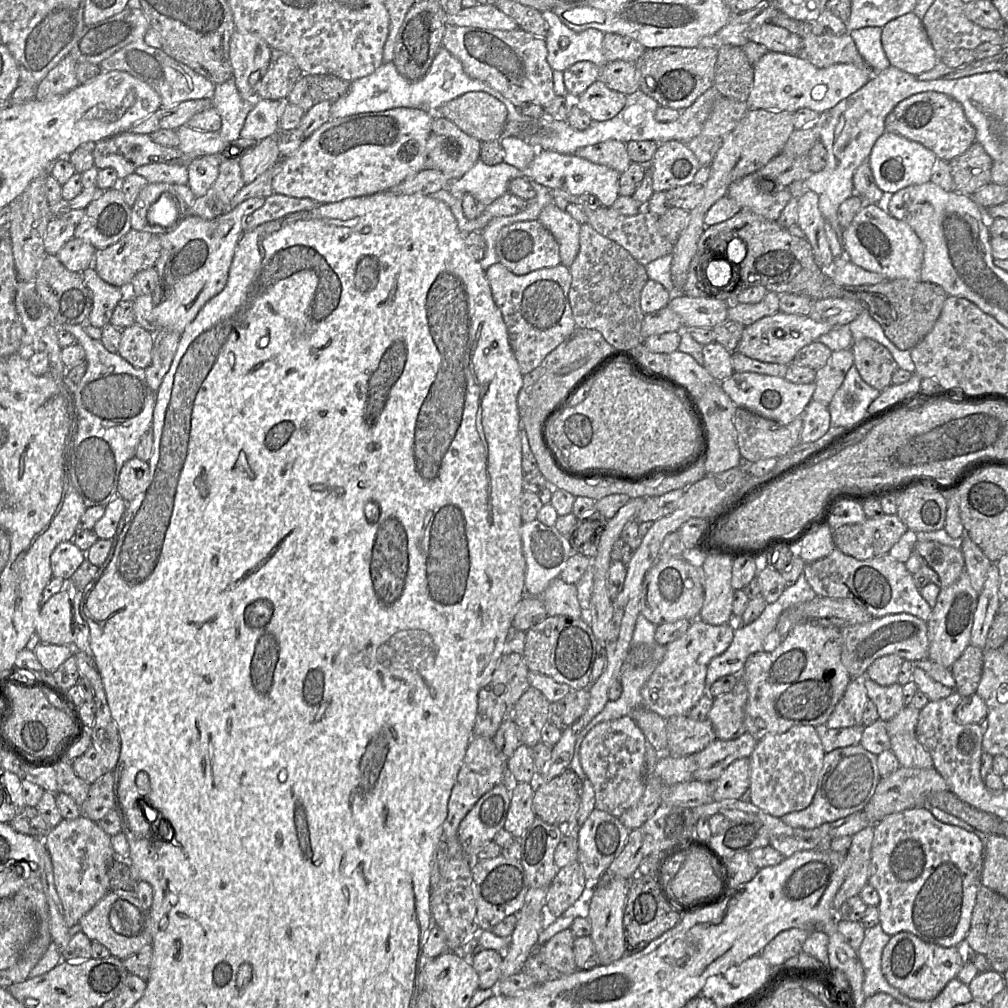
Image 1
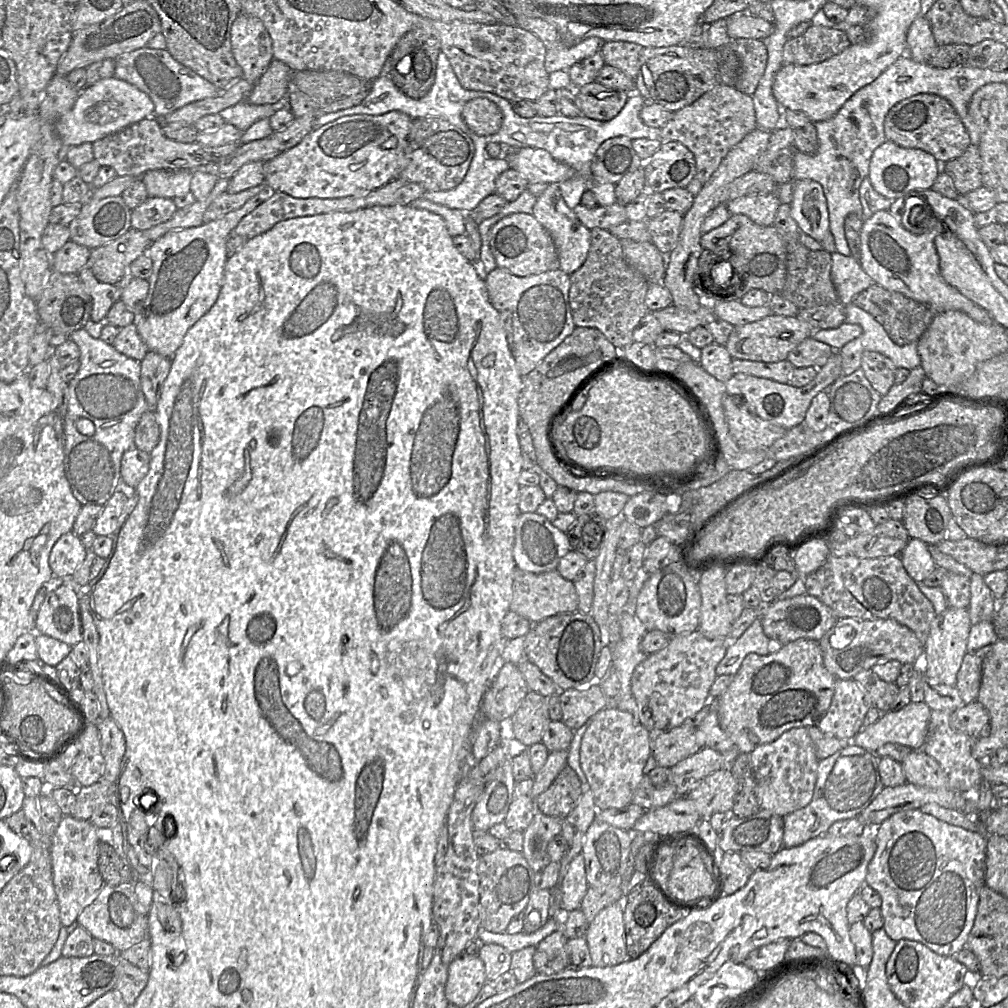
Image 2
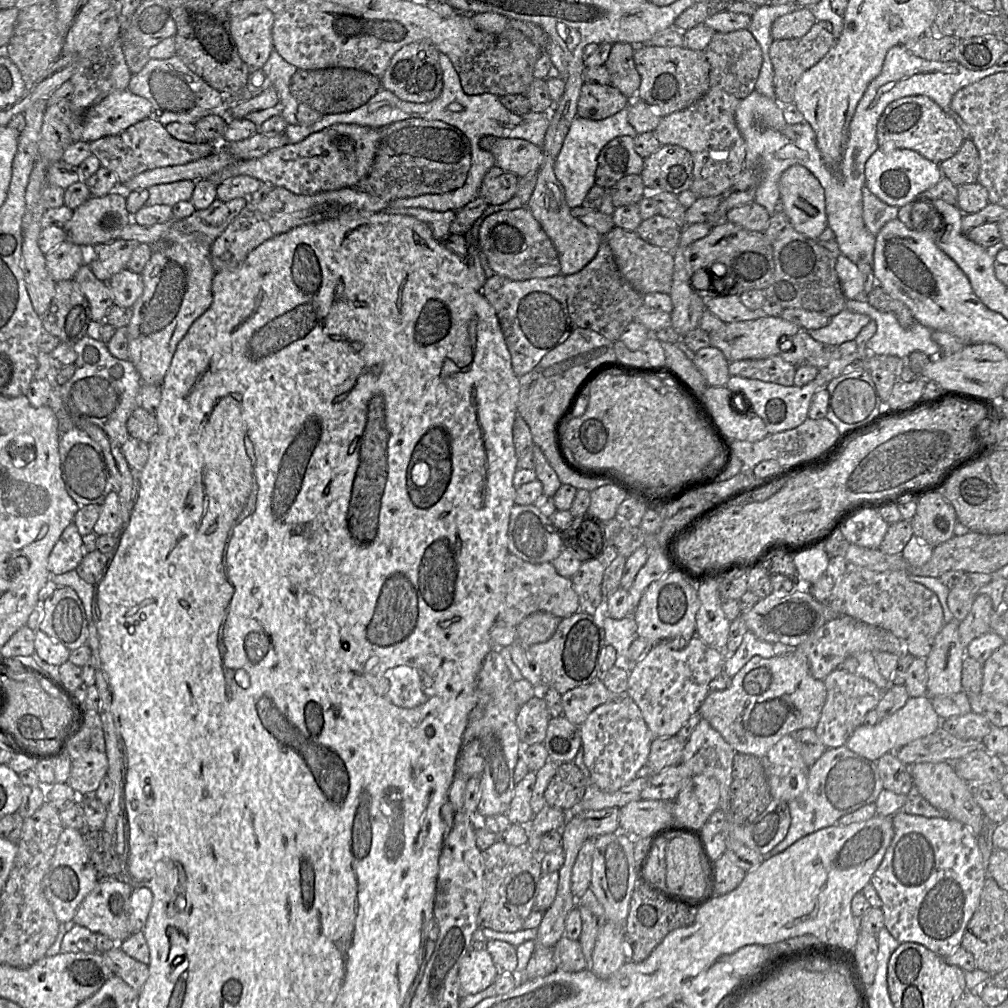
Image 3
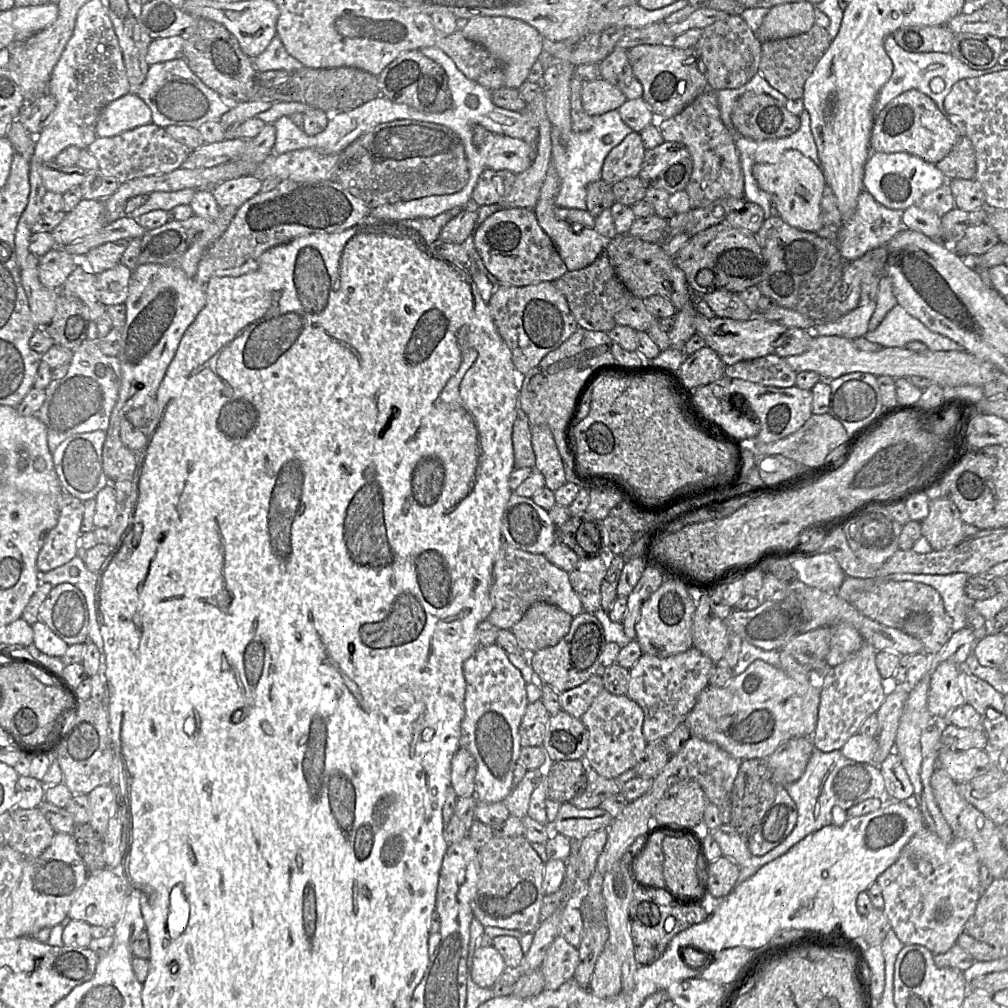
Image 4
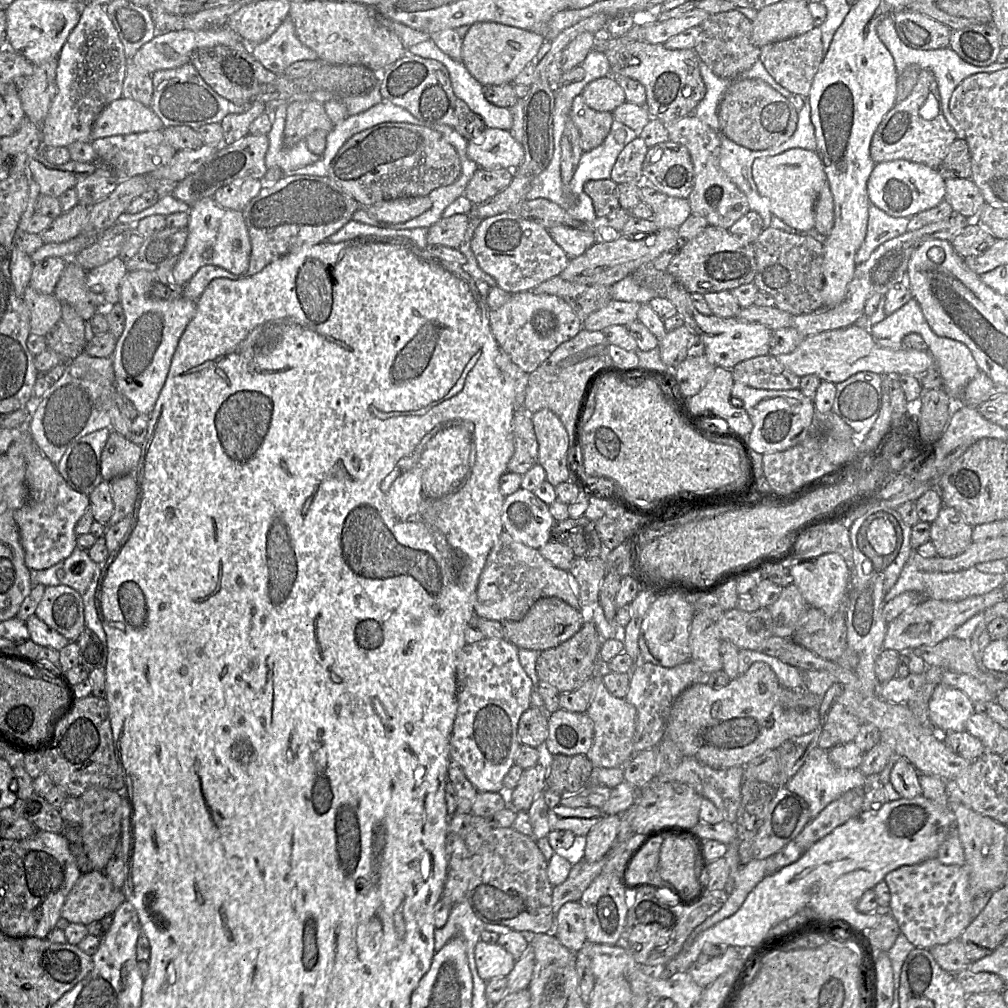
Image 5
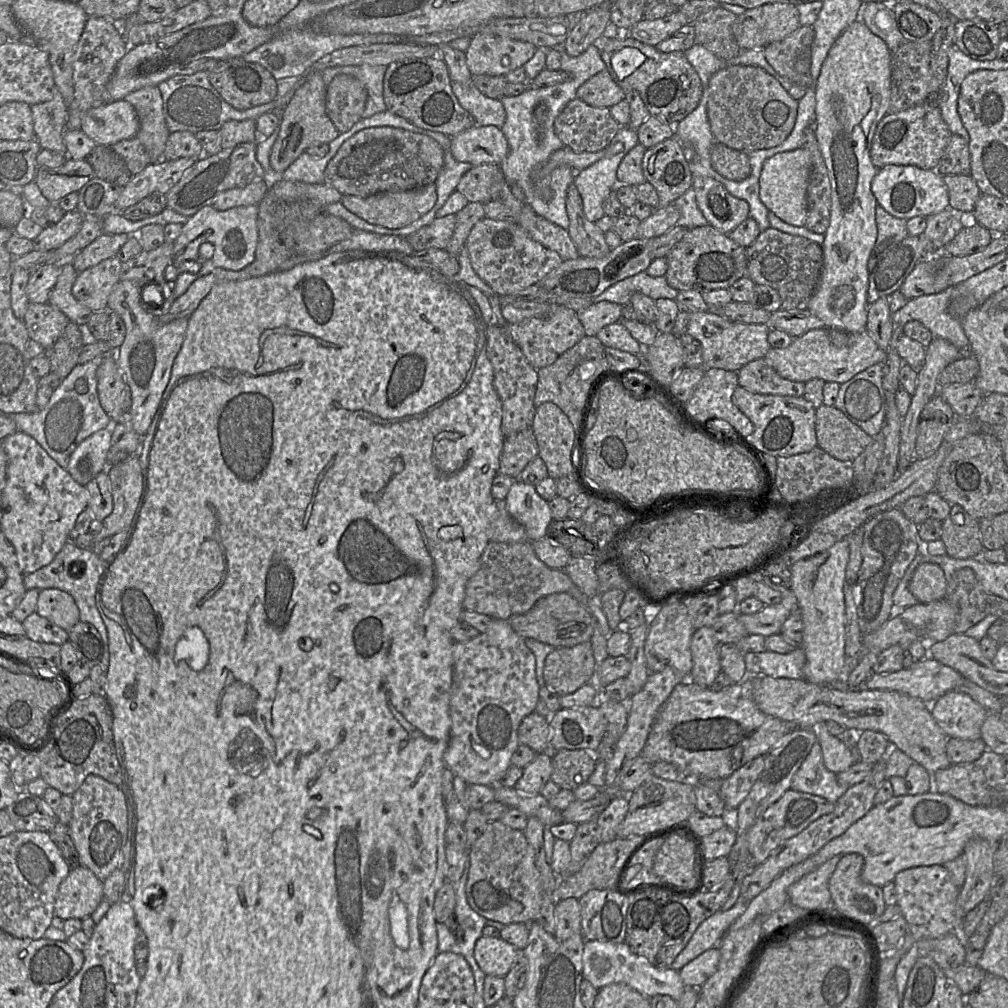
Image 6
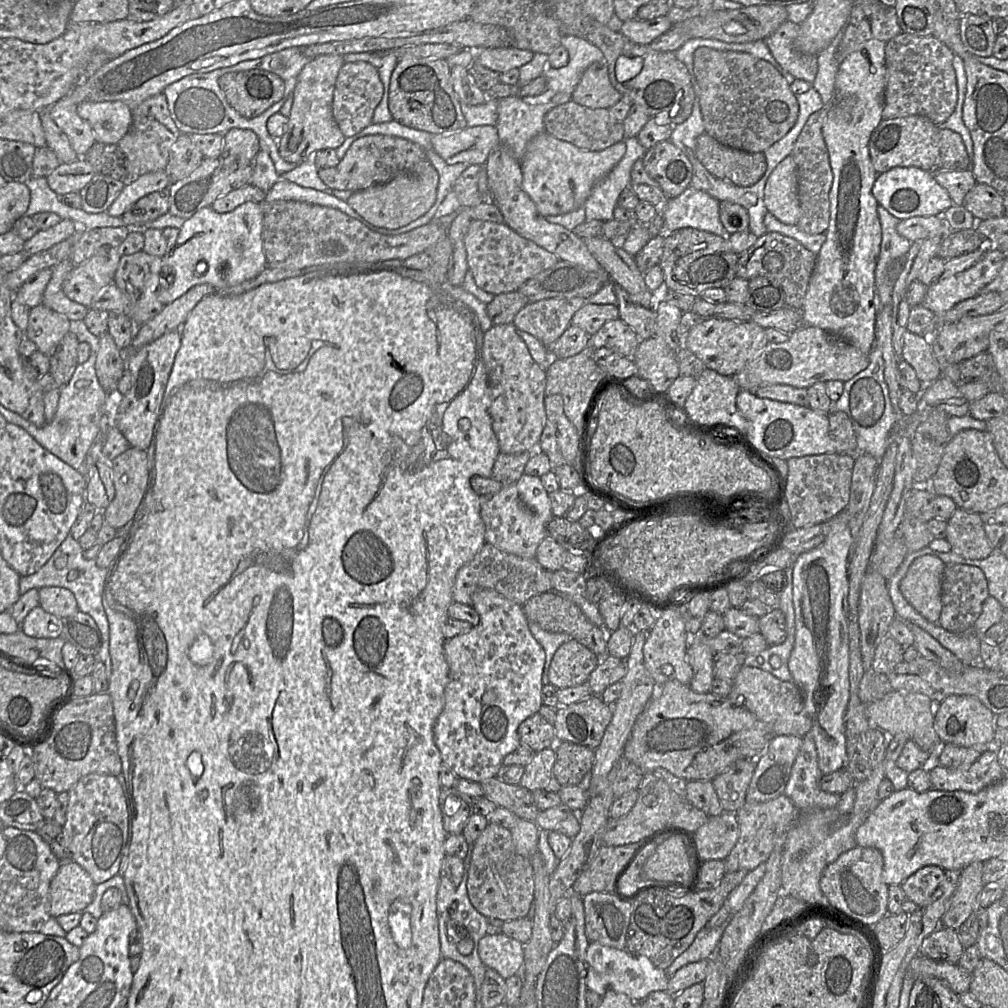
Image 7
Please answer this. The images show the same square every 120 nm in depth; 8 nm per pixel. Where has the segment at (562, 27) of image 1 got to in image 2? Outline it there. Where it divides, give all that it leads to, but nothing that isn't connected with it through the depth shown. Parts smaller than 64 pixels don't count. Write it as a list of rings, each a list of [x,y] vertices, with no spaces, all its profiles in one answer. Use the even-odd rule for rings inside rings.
[[[558,34],[558,43],[547,50],[545,69],[549,74],[558,70],[568,71],[574,64],[601,52],[604,43],[601,38],[590,37],[572,47],[567,47],[562,43]]]

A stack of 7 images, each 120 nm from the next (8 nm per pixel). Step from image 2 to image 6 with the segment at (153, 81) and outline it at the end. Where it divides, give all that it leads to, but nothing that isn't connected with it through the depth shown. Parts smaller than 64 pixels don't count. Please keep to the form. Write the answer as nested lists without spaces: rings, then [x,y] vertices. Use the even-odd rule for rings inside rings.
[[[200,71],[191,75],[176,75],[158,85],[163,100],[163,113],[170,132],[188,131],[193,134],[203,131],[220,130],[222,125],[231,120],[256,120],[274,109],[285,108],[291,101],[296,90],[291,90],[282,99],[247,110],[237,110],[221,97],[219,92],[210,84],[207,72]]]

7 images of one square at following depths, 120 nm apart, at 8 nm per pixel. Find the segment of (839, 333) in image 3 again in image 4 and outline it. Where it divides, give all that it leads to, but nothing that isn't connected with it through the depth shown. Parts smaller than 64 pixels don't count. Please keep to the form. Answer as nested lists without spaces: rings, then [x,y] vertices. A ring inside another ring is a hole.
[[[876,302],[860,304],[851,312],[829,322],[817,322],[812,329],[814,336],[840,336],[851,340],[865,337],[869,321],[876,309]]]

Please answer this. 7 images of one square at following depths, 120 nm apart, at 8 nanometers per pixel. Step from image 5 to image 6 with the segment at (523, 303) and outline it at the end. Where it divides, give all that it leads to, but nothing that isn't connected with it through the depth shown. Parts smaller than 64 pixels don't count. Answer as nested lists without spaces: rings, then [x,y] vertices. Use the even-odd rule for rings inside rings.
[[[559,305],[556,312],[548,319],[530,318],[520,323],[507,323],[505,330],[535,369],[554,363],[560,355],[586,335],[578,313],[563,305]]]

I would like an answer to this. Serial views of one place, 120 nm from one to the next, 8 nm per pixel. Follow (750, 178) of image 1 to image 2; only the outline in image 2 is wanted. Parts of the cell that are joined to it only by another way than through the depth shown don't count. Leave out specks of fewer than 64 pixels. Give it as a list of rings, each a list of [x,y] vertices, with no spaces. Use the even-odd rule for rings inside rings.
[[[769,193],[767,195],[742,196],[729,201],[725,205],[732,215],[742,214],[756,224],[771,226],[774,224],[780,200],[776,193]]]

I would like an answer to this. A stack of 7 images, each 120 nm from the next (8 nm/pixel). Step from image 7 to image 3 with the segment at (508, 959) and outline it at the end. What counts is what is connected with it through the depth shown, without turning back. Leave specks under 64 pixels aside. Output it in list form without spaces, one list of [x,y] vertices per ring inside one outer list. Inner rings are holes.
[[[470,945],[459,968],[459,983],[462,994],[477,994],[491,986],[499,973],[491,954],[486,950],[475,950]]]

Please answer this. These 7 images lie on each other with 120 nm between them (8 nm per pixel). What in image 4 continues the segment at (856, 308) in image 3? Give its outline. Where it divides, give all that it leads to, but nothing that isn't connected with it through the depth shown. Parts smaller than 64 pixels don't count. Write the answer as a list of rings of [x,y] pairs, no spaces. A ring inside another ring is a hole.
[[[899,304],[888,312],[875,330],[868,331],[864,338],[885,348],[905,347],[911,341],[920,341],[930,351],[964,350],[952,339],[929,330]]]

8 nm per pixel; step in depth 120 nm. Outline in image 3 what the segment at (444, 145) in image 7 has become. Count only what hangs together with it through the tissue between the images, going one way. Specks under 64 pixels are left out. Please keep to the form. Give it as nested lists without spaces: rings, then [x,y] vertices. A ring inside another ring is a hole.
[[[498,138],[490,151],[495,158],[495,166],[513,173],[518,178],[530,172],[538,172],[544,161],[543,149],[524,139]]]

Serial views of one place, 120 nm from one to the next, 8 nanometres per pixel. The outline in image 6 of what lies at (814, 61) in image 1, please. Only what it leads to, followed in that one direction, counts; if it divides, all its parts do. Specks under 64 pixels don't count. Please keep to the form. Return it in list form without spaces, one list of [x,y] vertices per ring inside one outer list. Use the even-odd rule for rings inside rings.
[[[800,26],[782,40],[764,47],[767,62],[793,85],[814,87],[810,73],[811,47],[815,32],[812,26]]]

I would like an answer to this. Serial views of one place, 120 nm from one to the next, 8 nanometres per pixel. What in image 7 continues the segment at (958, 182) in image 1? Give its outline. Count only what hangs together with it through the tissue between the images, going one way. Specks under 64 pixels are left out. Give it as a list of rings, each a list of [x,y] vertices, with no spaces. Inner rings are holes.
[[[946,128],[940,129],[940,155],[938,169],[971,169],[971,160],[968,156],[961,135]]]

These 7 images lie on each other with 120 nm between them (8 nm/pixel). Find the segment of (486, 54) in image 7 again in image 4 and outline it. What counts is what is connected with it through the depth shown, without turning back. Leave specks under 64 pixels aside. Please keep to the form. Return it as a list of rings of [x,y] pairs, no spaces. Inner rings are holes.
[[[474,16],[468,20],[462,33],[472,42],[483,46],[503,66],[504,87],[518,89],[543,51],[543,36],[526,22],[504,16]]]

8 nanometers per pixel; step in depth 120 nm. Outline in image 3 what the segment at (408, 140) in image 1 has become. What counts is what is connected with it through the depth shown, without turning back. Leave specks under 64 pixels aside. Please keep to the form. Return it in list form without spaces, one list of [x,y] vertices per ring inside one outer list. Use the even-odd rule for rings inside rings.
[[[334,124],[295,144],[274,149],[265,155],[247,160],[236,160],[207,179],[220,184],[239,175],[284,187],[297,195],[313,195],[346,187],[356,187],[374,161],[380,143],[379,130],[357,124]]]

